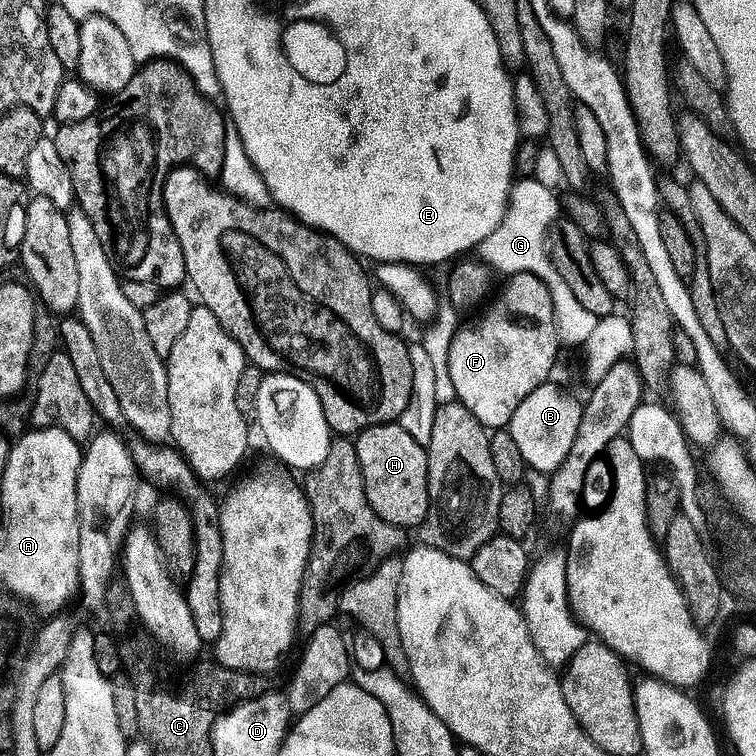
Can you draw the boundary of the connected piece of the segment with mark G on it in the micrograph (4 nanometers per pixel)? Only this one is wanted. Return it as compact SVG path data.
M533 178L527 180L517 179L512 185L512 199L508 201L508 212L504 221L482 242L478 249L478 256L483 263L497 273L508 272L515 274L525 272L534 274L550 290L550 298L554 302L554 314L556 315L556 329L561 345L565 349L581 349L590 338L590 334L597 329L601 317L590 314L578 302L574 290L566 283L566 278L558 274L558 270L552 264L552 257L548 255L548 234L553 224L561 219L560 200L557 193Z

